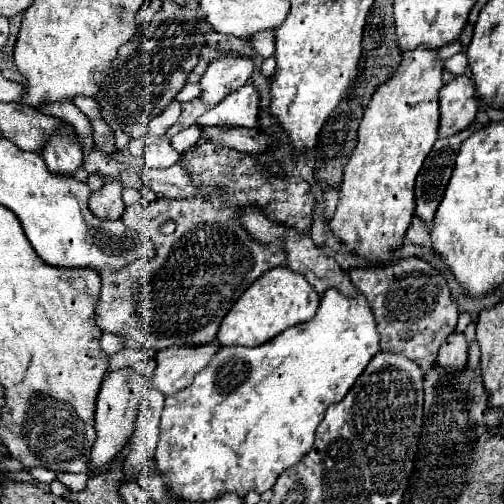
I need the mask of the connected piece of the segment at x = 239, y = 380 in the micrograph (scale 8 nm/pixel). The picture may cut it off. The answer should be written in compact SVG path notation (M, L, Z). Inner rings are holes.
M333 288L329 292L325 292L325 296L321 298L317 316L313 320L309 320L309 324L303 324L301 328L289 328L289 332L281 332L281 336L277 336L277 340L269 340L269 344L263 344L261 348L225 348L225 346L221 346L211 356L207 368L203 368L201 372L195 374L193 384L189 388L165 398L165 408L161 414L161 424L159 424L159 444L155 450L155 460L157 460L157 468L159 468L163 482L171 488L171 492L175 496L181 496L183 500L199 500L199 502L209 502L223 494L237 494L239 498L243 498L251 490L257 494L271 490L275 480L279 478L279 474L289 470L291 466L295 466L313 448L315 430L321 424L329 404L341 402L345 398L349 388L355 384L355 380L361 376L365 366L371 362L371 358L379 350L381 350L379 334L377 334L375 320L373 320L373 314L371 314L371 308L369 308L365 296L357 294L353 298L347 298L347 296L333 292Z

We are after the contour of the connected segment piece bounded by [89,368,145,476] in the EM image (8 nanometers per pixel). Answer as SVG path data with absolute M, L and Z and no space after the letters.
M121 368L107 372L99 396L97 396L97 410L95 410L95 432L97 438L91 448L91 458L89 458L89 474L97 474L103 466L107 466L117 452L129 442L131 434L135 432L135 420L137 420L137 410L139 404L145 398L145 378L135 374L131 368Z

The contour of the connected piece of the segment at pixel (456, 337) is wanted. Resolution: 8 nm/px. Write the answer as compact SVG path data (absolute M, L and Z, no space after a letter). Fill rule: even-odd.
M453 332L453 336L449 336L449 340L445 340L445 344L441 346L435 366L447 372L461 372L465 364L467 364L467 342L463 334Z

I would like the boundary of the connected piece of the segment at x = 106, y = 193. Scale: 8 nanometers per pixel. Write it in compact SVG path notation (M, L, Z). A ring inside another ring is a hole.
M107 182L99 192L93 192L89 198L89 208L93 216L101 220L117 220L121 218L125 204L121 200L123 186L119 182Z

